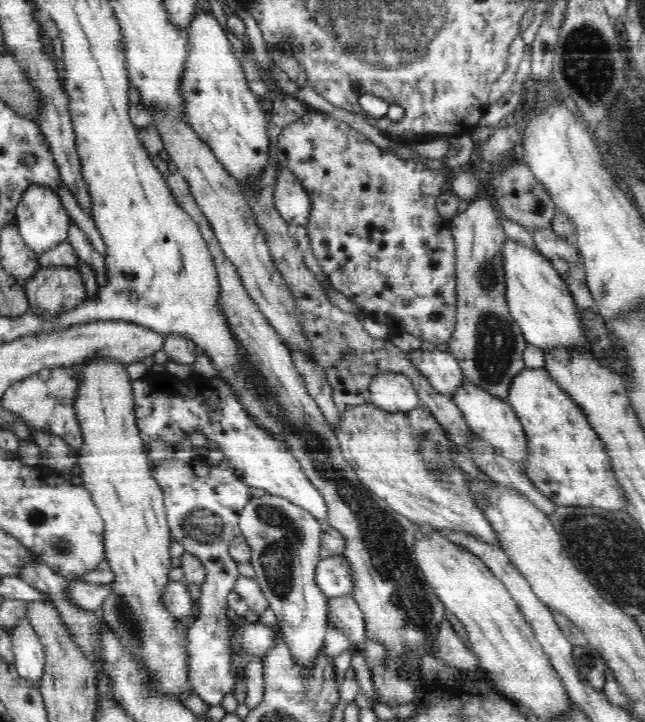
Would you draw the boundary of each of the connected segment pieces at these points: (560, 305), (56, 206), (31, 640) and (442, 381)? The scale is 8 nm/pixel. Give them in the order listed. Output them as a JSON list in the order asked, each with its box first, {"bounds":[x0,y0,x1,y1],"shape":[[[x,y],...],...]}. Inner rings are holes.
[{"bounds":[502,238,591,351],"shape":[[[506,238],[504,246],[502,246],[502,264],[506,277],[508,311],[510,311],[510,315],[523,332],[526,342],[541,348],[543,351],[554,350],[554,348],[560,348],[560,346],[573,348],[574,350],[591,350],[590,341],[586,339],[584,333],[585,323],[578,315],[579,307],[574,303],[568,285],[564,283],[564,279],[560,277],[549,259],[542,256],[538,250],[532,250],[522,243]]]},{"bounds":[14,184,70,255],"shape":[[[34,184],[26,188],[21,201],[17,204],[14,223],[26,246],[41,255],[67,240],[70,217],[56,192],[48,186]]]},{"bounds":[10,616,45,686],"shape":[[[26,616],[14,626],[10,636],[14,650],[14,666],[17,673],[38,686],[44,674],[45,653],[38,633]]]},{"bounds":[408,349,466,398],"shape":[[[416,349],[408,356],[430,385],[444,396],[452,398],[466,382],[458,361],[448,351]]]}]

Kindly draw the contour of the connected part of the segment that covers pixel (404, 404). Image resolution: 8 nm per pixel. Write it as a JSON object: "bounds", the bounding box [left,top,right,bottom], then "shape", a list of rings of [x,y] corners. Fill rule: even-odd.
{"bounds":[370,373,421,413],"shape":[[[381,373],[370,382],[372,403],[385,412],[406,413],[417,408],[421,401],[408,376]]]}

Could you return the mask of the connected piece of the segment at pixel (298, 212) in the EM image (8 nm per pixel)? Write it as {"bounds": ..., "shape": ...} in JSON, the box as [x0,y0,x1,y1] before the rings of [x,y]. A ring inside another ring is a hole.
{"bounds":[274,165,310,226],"shape":[[[283,165],[274,183],[274,206],[291,226],[305,226],[310,216],[310,197],[298,178]]]}

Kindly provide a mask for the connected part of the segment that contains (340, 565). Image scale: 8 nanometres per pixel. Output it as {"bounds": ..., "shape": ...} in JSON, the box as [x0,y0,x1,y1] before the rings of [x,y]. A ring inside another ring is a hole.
{"bounds":[316,555,354,598],"shape":[[[344,555],[322,559],[316,566],[316,583],[326,598],[351,594],[354,588],[354,573]]]}

